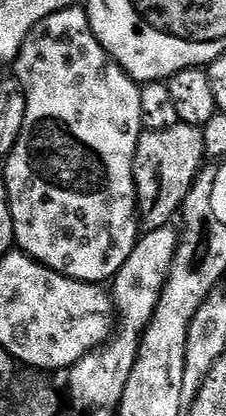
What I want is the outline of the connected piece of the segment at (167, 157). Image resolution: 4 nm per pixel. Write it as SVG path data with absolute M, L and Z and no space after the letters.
M178 122L172 125L172 129L143 130L140 141L136 145L136 157L134 158L138 217L143 232L164 229L179 218L188 193L203 170L205 159L204 133L200 127Z

